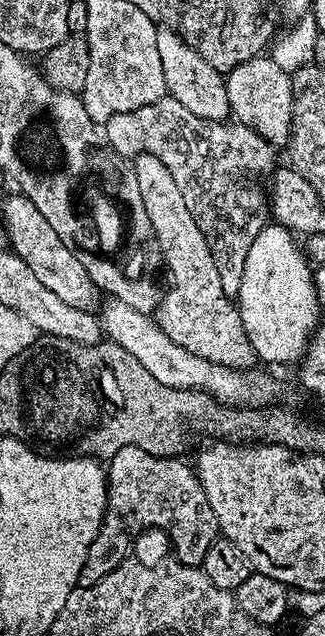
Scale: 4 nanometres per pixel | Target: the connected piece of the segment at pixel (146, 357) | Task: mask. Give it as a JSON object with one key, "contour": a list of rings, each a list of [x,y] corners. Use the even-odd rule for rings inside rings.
{"contour":[[[107,301],[106,307],[101,307],[100,321],[109,341],[120,344],[156,380],[168,388],[180,388],[181,390],[203,390],[205,394],[211,394],[217,402],[223,402],[226,406],[239,408],[269,408],[279,401],[278,386],[266,374],[257,374],[257,369],[233,370],[227,366],[216,364],[212,360],[204,360],[204,356],[192,356],[188,348],[180,348],[160,329],[157,321],[150,314],[141,314],[135,308],[130,308],[122,302]]]}

